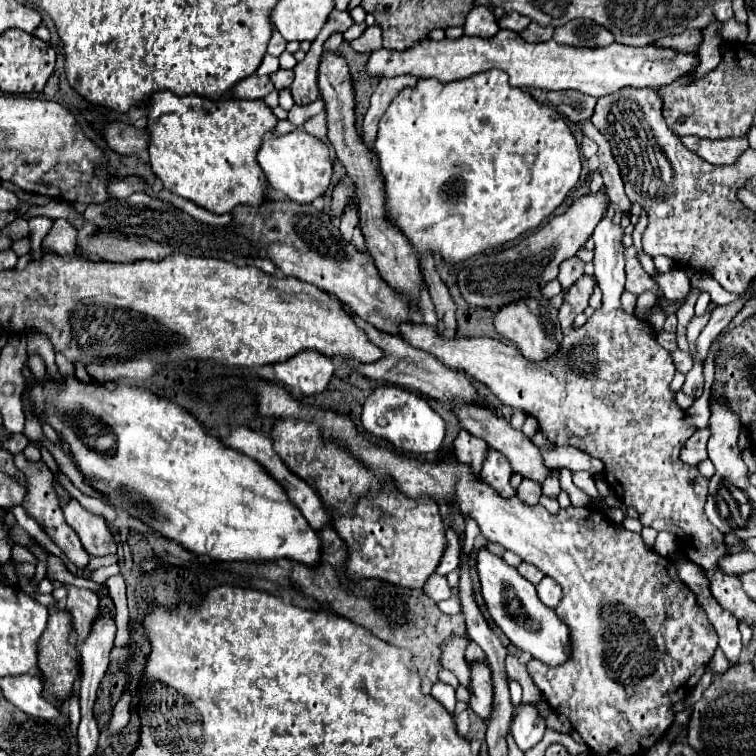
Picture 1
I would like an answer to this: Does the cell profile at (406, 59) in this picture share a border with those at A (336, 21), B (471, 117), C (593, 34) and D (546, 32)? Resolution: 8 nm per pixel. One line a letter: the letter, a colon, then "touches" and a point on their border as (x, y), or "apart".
A: apart
B: touches (476, 74)
C: touches (581, 46)
D: touches (532, 42)

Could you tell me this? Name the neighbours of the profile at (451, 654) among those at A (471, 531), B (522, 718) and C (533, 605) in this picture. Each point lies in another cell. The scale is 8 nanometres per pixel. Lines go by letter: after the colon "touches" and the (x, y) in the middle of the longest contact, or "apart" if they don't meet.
A: apart
B: apart
C: apart

